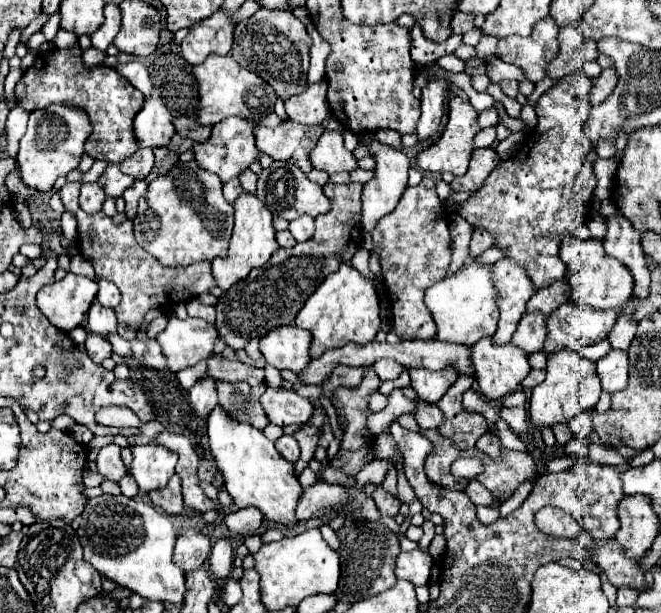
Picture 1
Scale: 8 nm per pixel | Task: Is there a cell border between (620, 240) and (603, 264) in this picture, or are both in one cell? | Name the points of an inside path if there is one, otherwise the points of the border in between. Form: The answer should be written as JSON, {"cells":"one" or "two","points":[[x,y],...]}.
{"cells":"two","points":[[603,240],[605,253],[622,261],[633,274],[634,291],[632,296]]}

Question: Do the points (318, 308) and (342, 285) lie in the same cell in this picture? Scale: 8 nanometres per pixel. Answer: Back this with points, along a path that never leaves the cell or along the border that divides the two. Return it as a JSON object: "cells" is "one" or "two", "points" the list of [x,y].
{"cells":"one","points":[[325,292]]}

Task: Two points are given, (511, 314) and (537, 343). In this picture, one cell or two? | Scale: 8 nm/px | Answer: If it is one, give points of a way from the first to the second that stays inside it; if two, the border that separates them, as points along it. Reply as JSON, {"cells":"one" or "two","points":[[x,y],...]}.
{"cells":"two","points":[[511,341],[513,335],[516,333],[517,327],[519,326],[519,321],[521,321],[521,317],[524,317],[526,312]]}

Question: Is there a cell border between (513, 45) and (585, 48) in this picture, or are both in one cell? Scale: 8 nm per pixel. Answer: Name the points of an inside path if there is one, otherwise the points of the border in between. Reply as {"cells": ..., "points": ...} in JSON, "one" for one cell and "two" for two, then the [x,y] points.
{"cells":"two","points":[[548,76],[549,63],[553,61],[553,59],[555,59],[555,57],[557,57],[557,55],[560,53],[560,41],[558,40],[560,28]]}

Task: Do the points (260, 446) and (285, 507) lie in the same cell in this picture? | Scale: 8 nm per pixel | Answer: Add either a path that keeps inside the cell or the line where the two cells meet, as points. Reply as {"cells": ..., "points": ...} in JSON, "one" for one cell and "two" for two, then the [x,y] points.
{"cells":"one","points":[[262,482]]}

